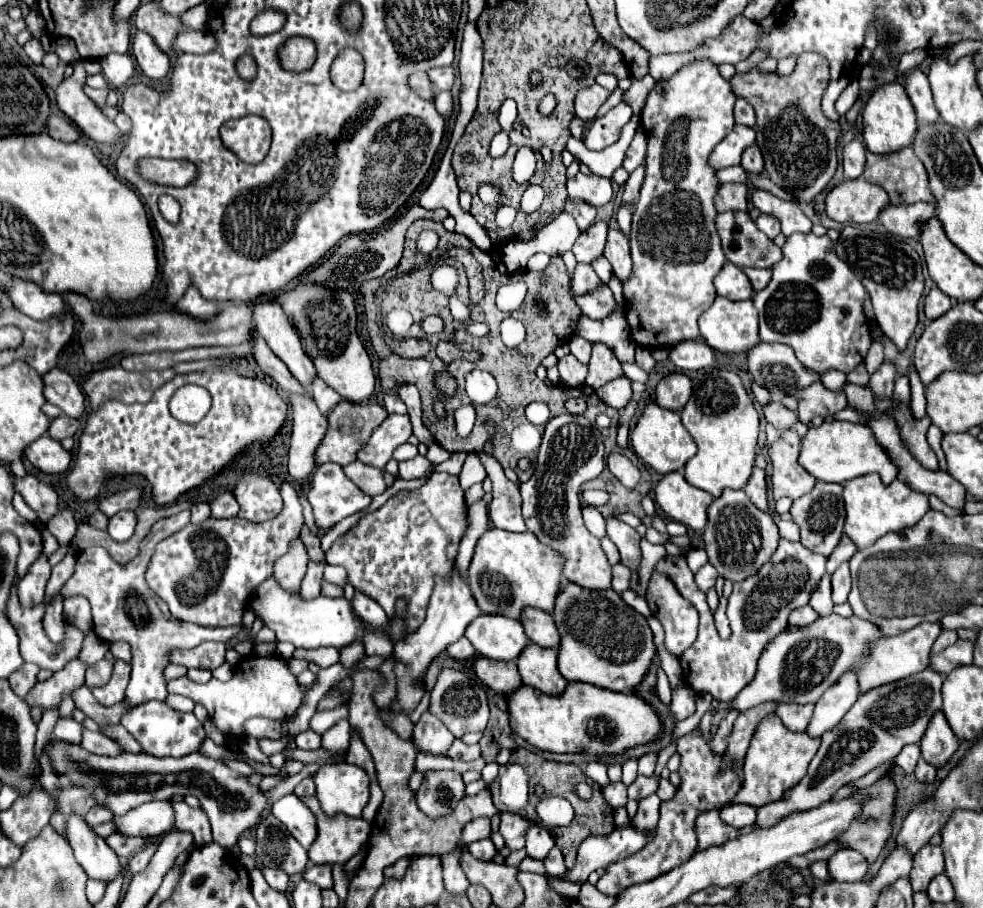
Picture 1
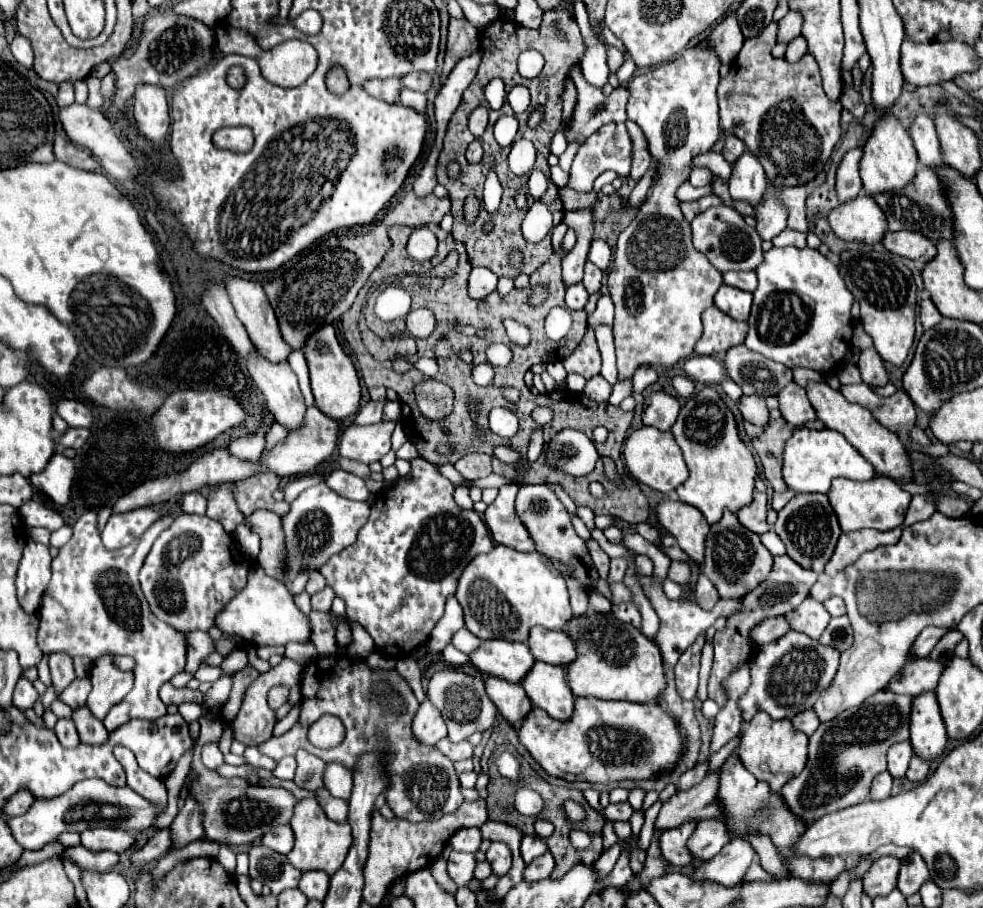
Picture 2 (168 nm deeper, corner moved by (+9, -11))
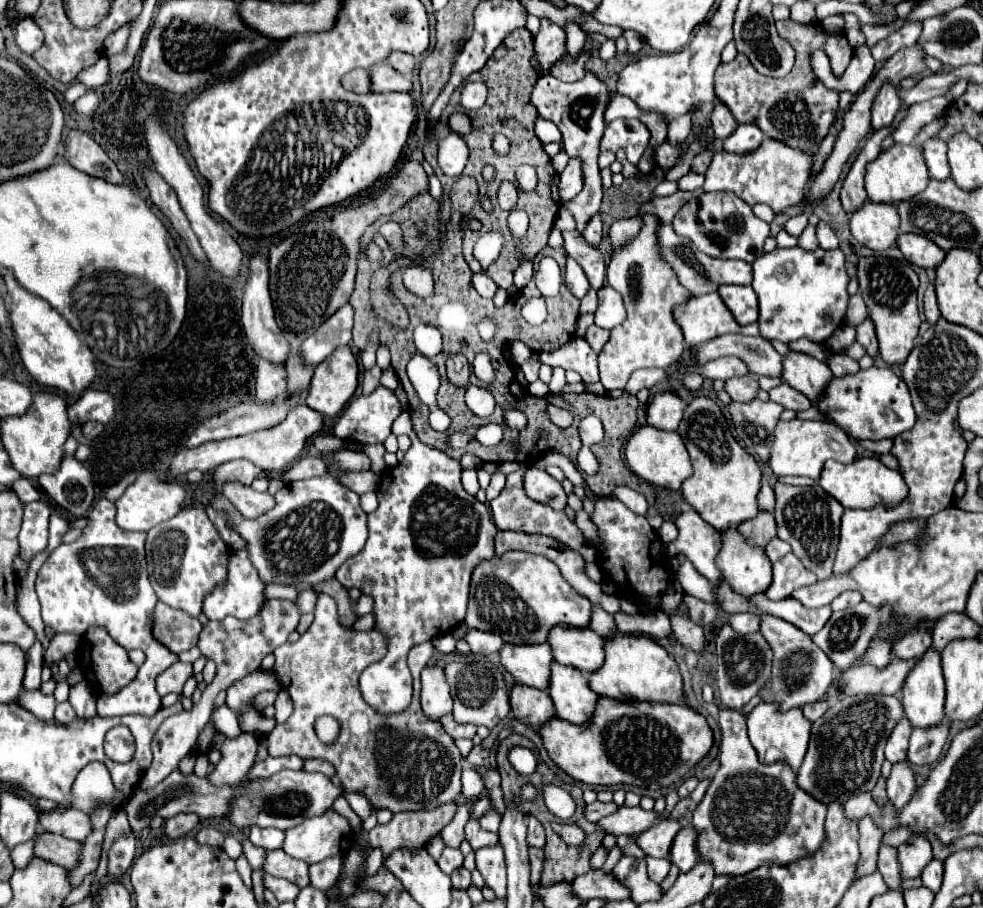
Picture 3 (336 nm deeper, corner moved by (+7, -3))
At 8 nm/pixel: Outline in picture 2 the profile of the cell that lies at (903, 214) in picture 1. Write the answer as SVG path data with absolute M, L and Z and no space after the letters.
M898 231L898 233L886 233L884 237L884 247L900 257L928 263L936 257L936 245L926 239L924 235L916 235L910 231Z

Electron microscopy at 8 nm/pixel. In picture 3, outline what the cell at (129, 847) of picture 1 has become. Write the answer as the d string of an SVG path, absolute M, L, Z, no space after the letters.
M46 833L46 835L40 835L40 839L36 841L34 855L70 869L70 867L76 867L76 863L80 861L80 851L82 851L80 841L66 839L56 833Z

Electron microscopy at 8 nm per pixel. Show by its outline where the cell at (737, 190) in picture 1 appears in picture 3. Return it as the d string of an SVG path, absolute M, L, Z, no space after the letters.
M698 189L698 191L676 191L674 195L668 195L668 197L654 197L654 201L646 203L640 213L644 211L654 211L658 215L658 219L662 219L662 223L672 223L674 215L692 199L692 197L698 197L702 195L704 191Z

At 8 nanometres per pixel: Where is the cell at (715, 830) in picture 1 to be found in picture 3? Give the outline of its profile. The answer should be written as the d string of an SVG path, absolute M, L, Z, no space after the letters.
M668 819L668 823L660 823L660 825L644 831L644 835L638 835L636 841L644 849L646 855L658 857L658 859L668 859L678 831L680 831L680 823L676 819Z

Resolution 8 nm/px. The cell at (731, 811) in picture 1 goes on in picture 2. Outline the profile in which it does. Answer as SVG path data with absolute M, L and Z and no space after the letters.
M706 819L698 821L692 837L688 839L686 847L690 849L692 859L696 861L708 861L712 859L726 843L730 841L730 835L718 819Z

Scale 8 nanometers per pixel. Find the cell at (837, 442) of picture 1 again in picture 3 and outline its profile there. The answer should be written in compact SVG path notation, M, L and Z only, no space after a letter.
M780 421L776 425L776 437L772 445L770 455L770 469L780 475L804 475L814 481L820 479L820 473L824 469L824 463L828 459L840 461L840 463L854 463L856 461L856 447L852 439L836 425L824 423L824 421Z

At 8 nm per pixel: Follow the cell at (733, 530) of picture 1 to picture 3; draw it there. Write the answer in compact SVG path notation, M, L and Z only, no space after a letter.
M728 527L720 533L722 539L722 549L716 557L716 567L722 573L722 579L732 585L732 589L744 597L752 595L752 593L764 593L768 589L768 583L772 581L772 563L764 551L764 547L756 547L750 545L746 541L746 537L736 529L736 527Z

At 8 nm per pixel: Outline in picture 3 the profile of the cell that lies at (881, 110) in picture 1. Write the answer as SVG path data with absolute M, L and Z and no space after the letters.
M896 145L894 149L880 151L880 155L866 165L866 193L870 201L898 203L900 199L910 199L912 195L924 191L926 185L928 185L928 169L920 147Z

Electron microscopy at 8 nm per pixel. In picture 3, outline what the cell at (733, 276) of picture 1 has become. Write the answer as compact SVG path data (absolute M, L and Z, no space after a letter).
M724 285L718 293L738 323L748 325L758 319L758 299L750 285Z

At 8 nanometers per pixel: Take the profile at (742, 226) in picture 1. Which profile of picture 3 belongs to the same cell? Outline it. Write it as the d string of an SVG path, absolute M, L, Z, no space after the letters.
M726 191L720 193L702 193L696 199L680 209L680 215L672 221L676 235L688 237L702 253L716 257L716 259L742 259L754 263L764 253L764 241L770 235L770 227L766 221L754 217L750 205L736 195Z

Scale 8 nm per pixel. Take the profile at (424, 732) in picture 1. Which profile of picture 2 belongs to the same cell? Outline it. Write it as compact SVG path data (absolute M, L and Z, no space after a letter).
M428 697L420 703L412 729L414 729L414 735L426 745L436 745L442 737L446 737L446 723L440 711L428 701Z

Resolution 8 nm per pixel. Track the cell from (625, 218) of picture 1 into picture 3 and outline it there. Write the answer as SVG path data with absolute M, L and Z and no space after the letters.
M690 115L680 116L668 125L667 140L677 145L682 143L691 131L691 117Z

